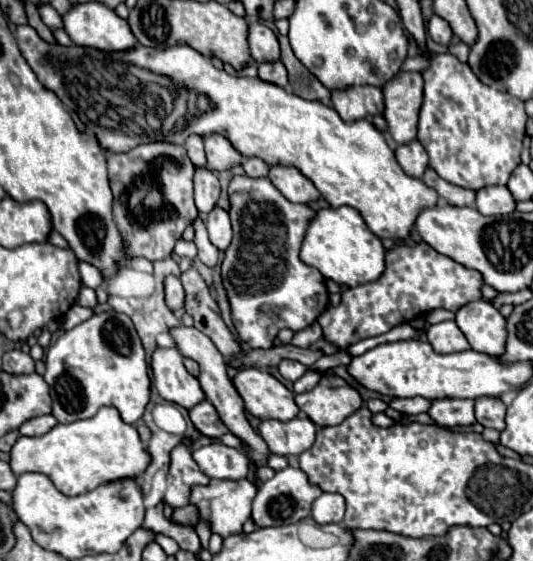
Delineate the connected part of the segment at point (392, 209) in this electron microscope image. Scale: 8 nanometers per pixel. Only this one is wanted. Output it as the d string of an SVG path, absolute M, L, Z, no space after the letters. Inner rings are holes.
M18 25L16 33L18 47L40 83L54 91L68 111L78 115L86 131L96 135L104 151L120 153L152 141L182 145L192 133L200 137L218 133L244 157L258 157L268 165L292 165L300 169L332 207L354 207L368 229L380 239L408 239L416 215L424 207L434 207L438 203L438 195L432 187L402 171L394 151L372 121L358 119L344 123L332 107L326 107L320 101L308 101L294 93L286 93L274 83L264 83L260 77L232 77L226 71L216 69L208 57L200 55L186 43L166 49L140 47L140 43L136 43L128 51L100 51L82 45L64 47L58 43L46 43L30 25ZM142 69L148 73L146 79L142 79Z

